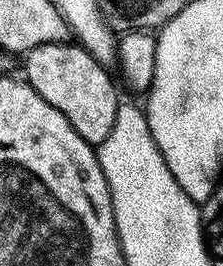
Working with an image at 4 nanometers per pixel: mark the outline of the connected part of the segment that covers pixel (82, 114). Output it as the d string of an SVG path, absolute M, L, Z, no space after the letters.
M76 43L41 45L32 49L24 61L23 77L31 88L62 113L86 143L101 146L115 127L119 104L117 85L109 75L110 70Z

